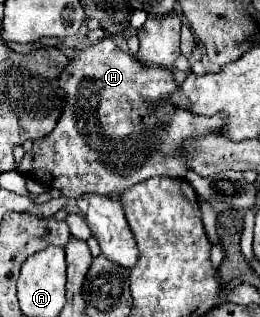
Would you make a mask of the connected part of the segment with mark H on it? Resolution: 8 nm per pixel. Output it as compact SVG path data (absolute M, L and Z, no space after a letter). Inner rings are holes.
M101 39L93 45L89 45L87 49L81 49L79 53L75 51L73 53L73 61L71 65L63 71L63 75L59 77L61 81L61 87L65 89L67 93L67 105L63 109L63 115L57 123L57 127L53 129L51 135L39 139L33 143L33 149L31 153L27 153L19 165L19 171L27 177L27 179L35 179L39 183L43 183L45 187L55 187L59 189L65 197L71 197L71 199L77 199L85 193L97 193L97 195L109 195L109 193L117 193L121 195L125 189L129 189L131 185L137 185L139 181L145 181L149 177L183 177L187 173L187 167L185 167L185 157L181 155L181 141L187 139L187 137L203 137L207 133L219 133L221 125L223 125L223 117L217 115L217 117L197 117L193 115L191 111L187 109L177 109L173 107L171 103L161 103L161 99L165 95L171 95L173 91L177 91L177 85L175 85L175 79L173 79L173 73L171 71L165 71L161 67L147 67L147 65L141 65L137 59L133 59L129 53L121 51L113 39Z

